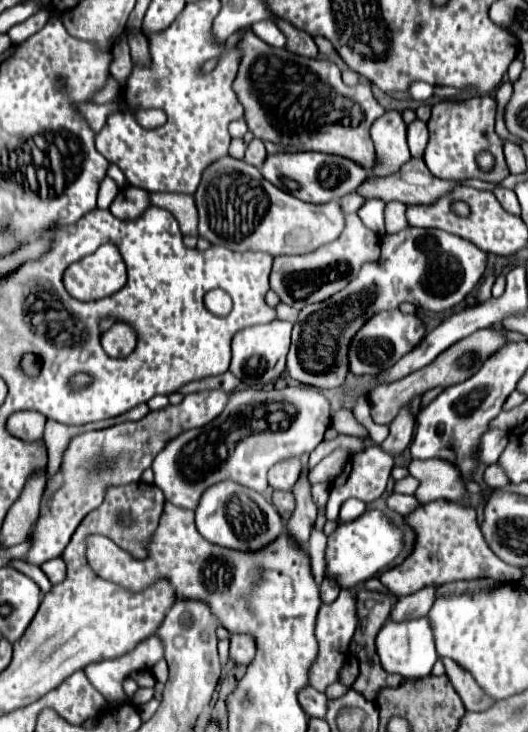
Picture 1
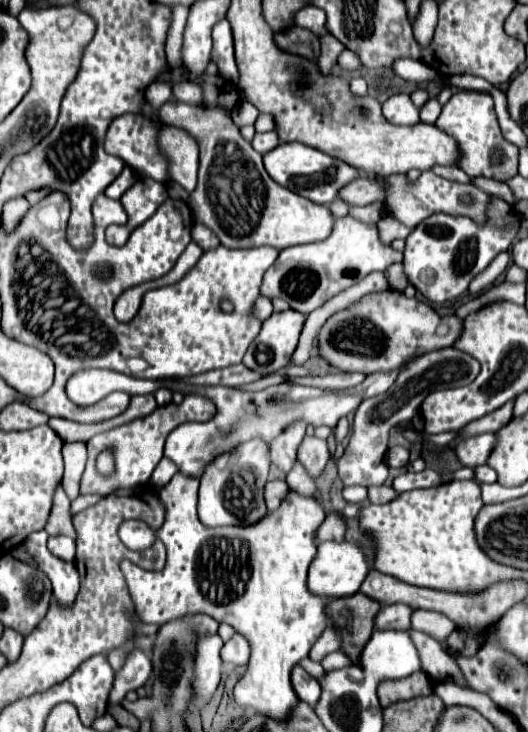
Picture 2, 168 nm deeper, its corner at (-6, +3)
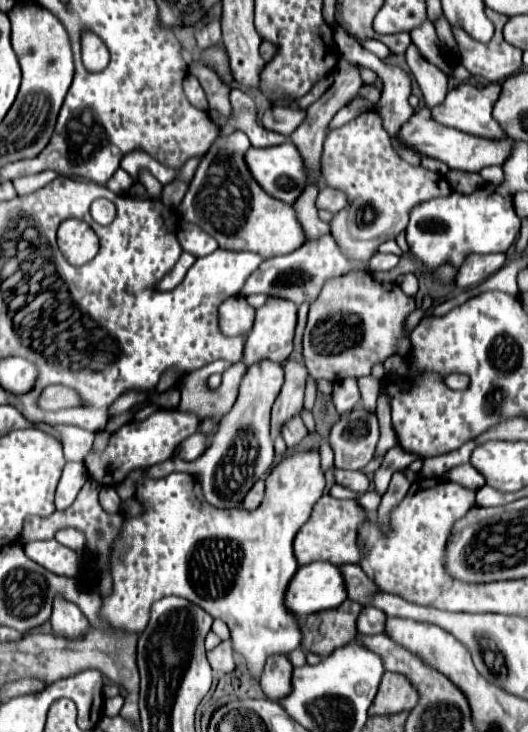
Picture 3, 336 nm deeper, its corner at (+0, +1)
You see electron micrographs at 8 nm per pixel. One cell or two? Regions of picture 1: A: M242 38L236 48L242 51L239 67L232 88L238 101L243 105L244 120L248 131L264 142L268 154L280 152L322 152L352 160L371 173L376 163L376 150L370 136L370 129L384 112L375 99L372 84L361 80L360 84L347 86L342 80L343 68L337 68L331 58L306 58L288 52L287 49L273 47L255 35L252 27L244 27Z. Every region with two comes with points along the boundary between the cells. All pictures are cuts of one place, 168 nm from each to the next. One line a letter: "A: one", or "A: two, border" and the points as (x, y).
A: one

